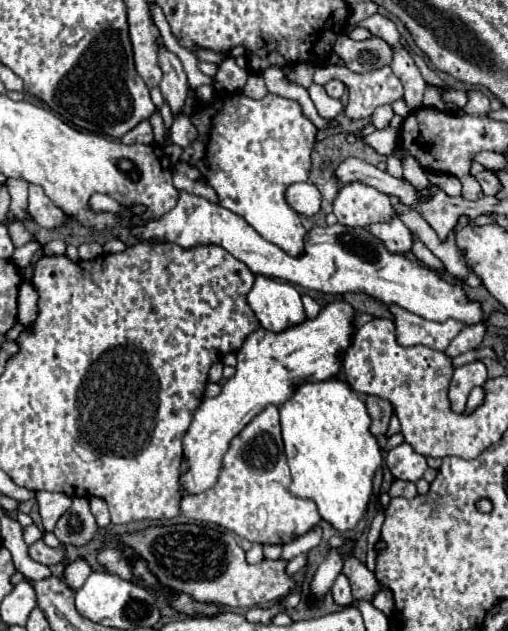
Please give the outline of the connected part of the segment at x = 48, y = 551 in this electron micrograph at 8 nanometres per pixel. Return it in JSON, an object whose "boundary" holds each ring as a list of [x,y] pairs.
{"boundary":[[[42,539],[36,541],[34,545],[30,545],[30,547],[28,547],[28,553],[30,553],[30,557],[32,557],[34,561],[38,561],[38,563],[42,563],[42,565],[54,565],[54,563],[64,561],[64,549],[62,549],[62,547],[52,549],[52,547],[48,547]]]}

